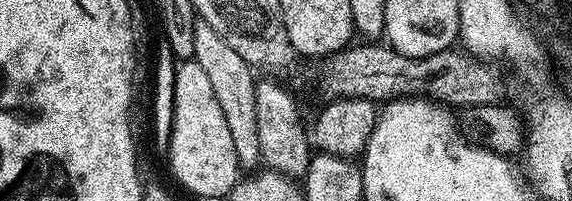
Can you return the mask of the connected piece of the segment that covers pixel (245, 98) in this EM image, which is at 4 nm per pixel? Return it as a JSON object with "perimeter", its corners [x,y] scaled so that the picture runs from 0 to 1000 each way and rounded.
{"perimeter":[[[346,104],[341,124],[341,239],[337,289],[362,358],[369,398],[369,443],[376,453],[376,498],[383,498],[383,537],[390,537],[390,577],[397,577],[397,637],[404,652],[404,697],[411,716],[411,776],[416,831],[428,856],[442,856],[458,821],[456,736],[453,706],[453,617],[449,612],[449,517],[446,468],[449,458],[449,408],[442,368],[444,333],[435,323],[376,139],[369,139],[355,104]]]}

